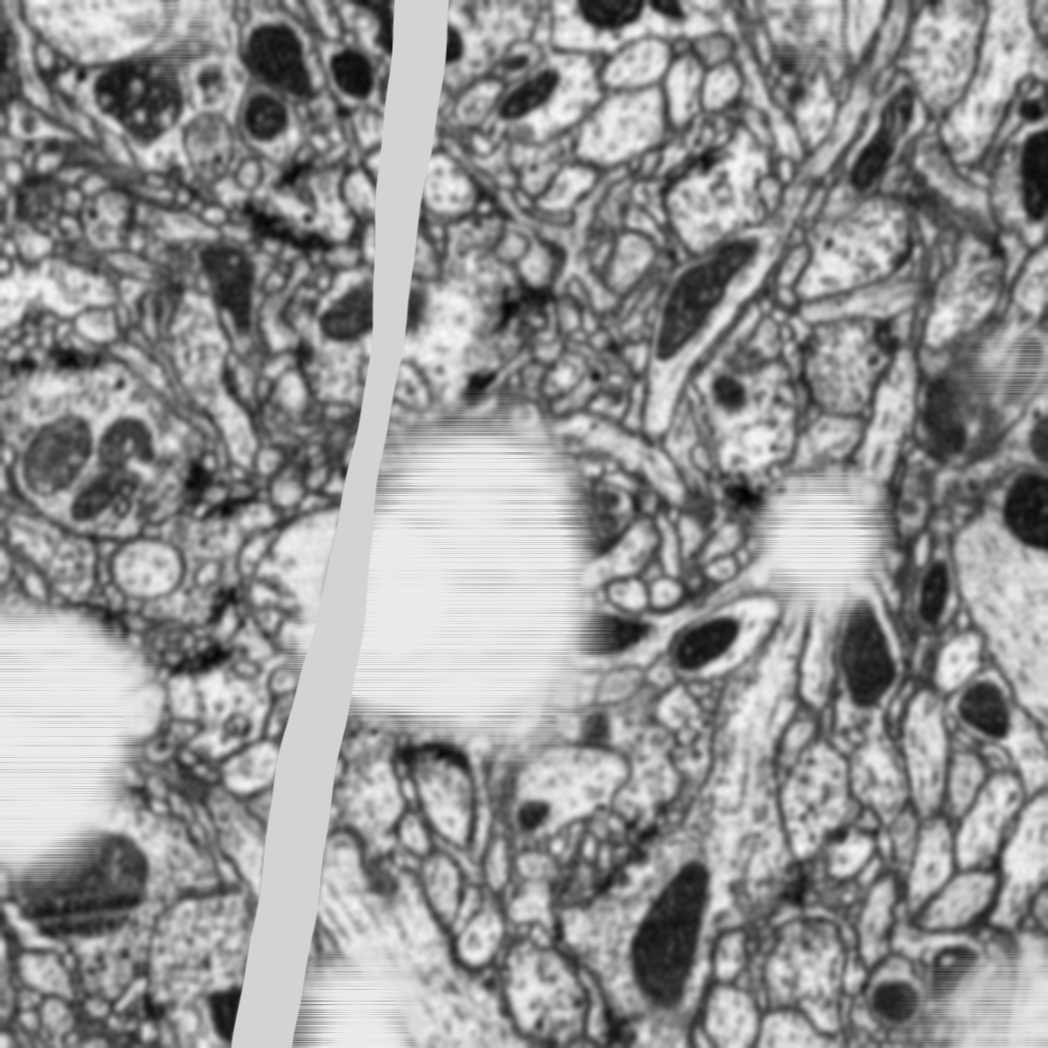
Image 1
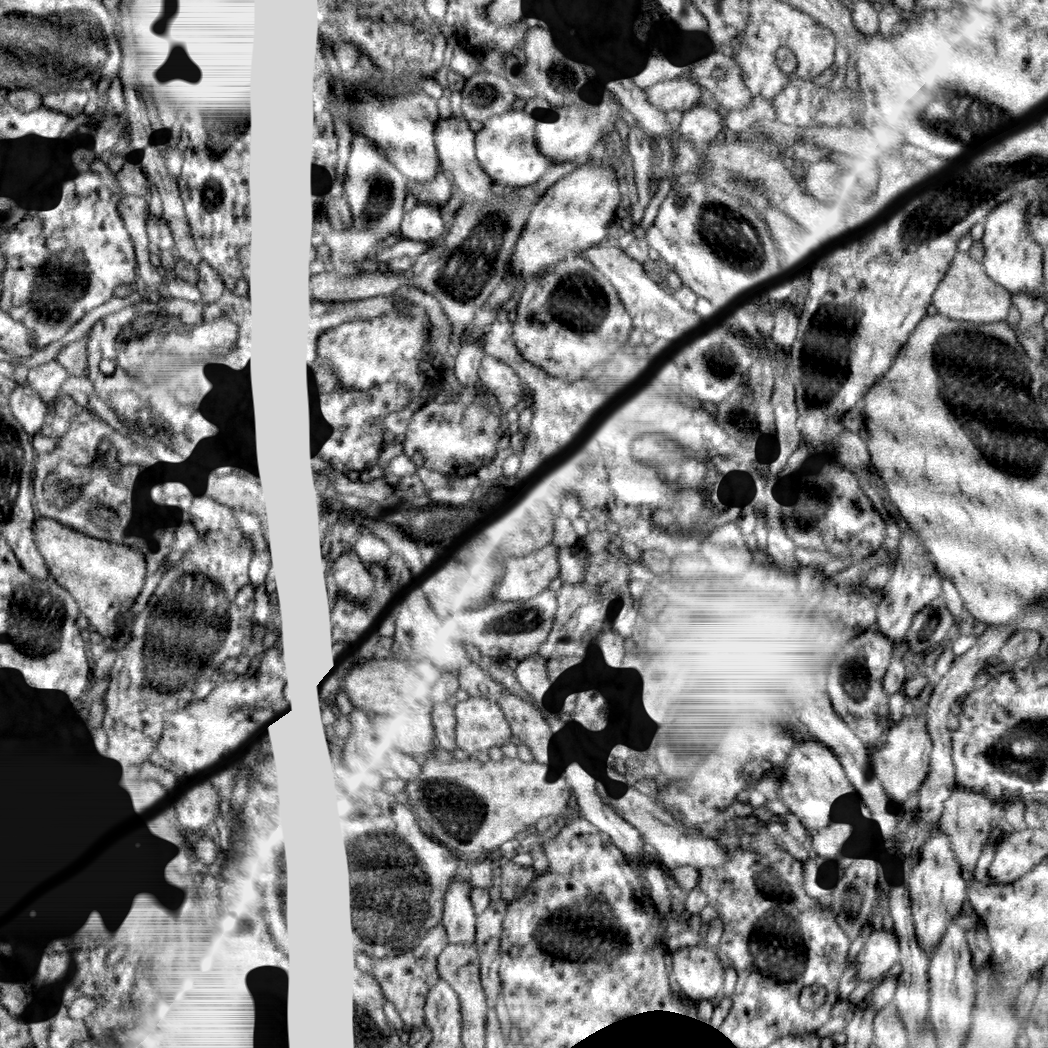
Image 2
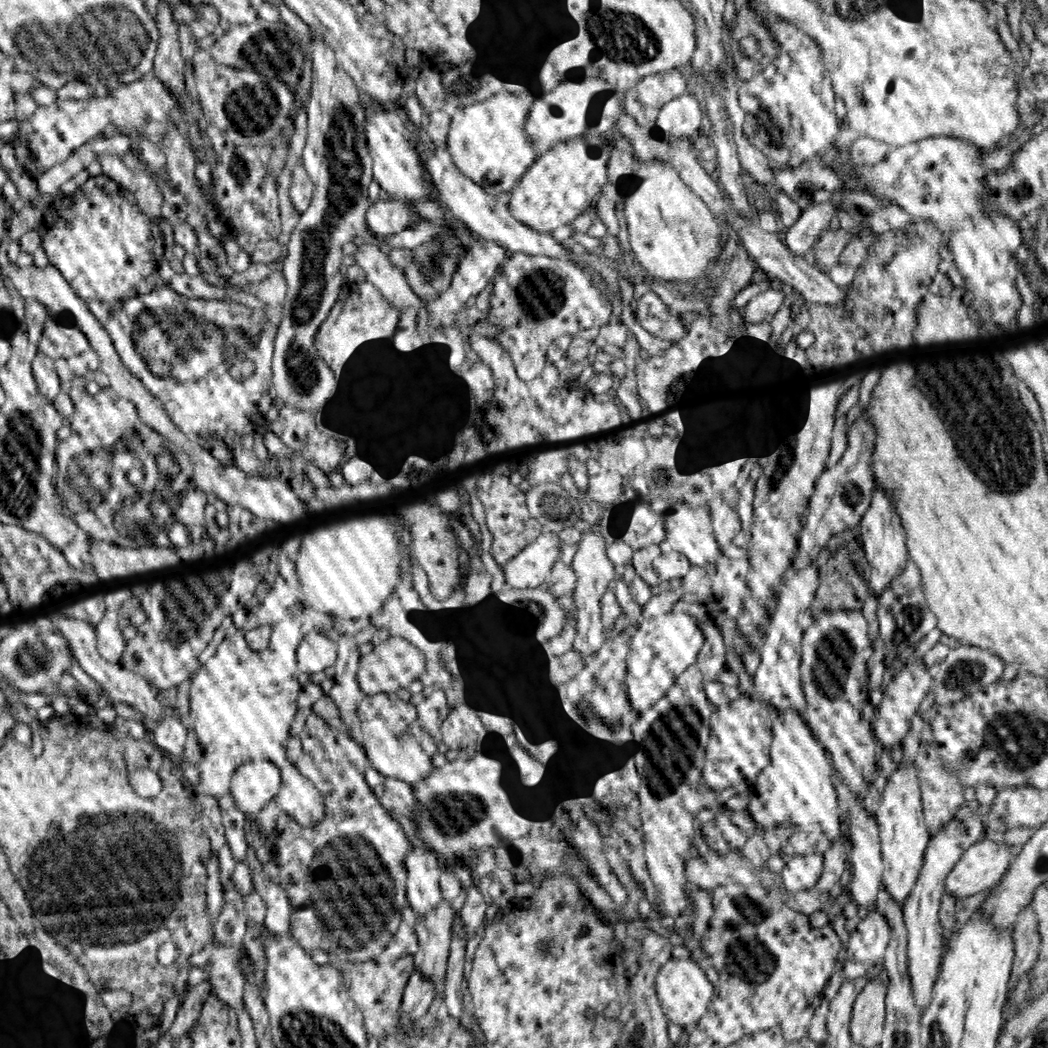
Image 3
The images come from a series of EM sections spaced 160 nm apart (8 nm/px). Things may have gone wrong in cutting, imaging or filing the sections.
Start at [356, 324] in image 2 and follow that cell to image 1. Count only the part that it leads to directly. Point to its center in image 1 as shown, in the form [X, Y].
[457, 329]

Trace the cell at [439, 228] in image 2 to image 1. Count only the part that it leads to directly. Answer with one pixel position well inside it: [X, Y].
[360, 193]

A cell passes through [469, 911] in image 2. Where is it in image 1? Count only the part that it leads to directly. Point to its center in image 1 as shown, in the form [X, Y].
[411, 833]

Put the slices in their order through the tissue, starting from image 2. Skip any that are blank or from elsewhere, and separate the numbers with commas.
2, 3, 1

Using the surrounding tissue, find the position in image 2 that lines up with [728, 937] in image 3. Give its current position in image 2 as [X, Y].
[753, 928]

